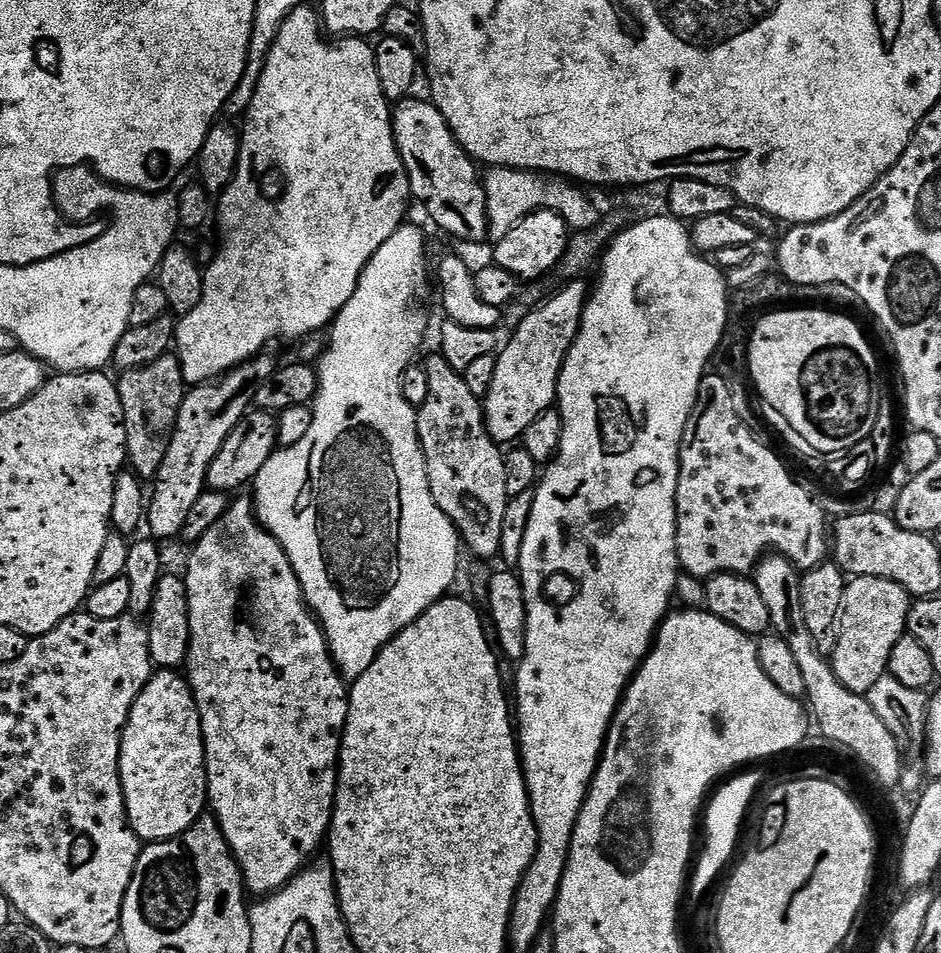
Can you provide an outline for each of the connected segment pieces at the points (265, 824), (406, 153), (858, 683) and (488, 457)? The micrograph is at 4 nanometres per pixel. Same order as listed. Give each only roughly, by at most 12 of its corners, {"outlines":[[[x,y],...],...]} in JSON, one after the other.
{"outlines":[[[233,499],[182,576],[245,889],[325,843],[350,688]],[[431,99],[392,108],[411,199],[448,236],[488,237],[481,173]],[[886,578],[845,583],[830,663],[846,690],[888,675],[913,597]],[[433,354],[416,413],[430,494],[499,557],[505,453],[481,397]]]}

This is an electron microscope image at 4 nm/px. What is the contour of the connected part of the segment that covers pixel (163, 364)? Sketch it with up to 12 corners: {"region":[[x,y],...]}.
{"region":[[180,357],[123,373],[127,463],[152,482],[186,393]]}

